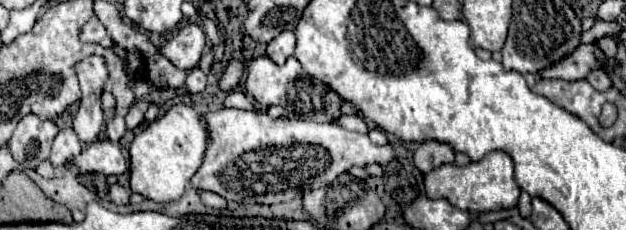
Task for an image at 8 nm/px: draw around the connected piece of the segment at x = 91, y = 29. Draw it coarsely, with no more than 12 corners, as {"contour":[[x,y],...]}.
{"contour":[[96,16],[84,26],[80,40],[114,48],[120,58],[124,50],[112,44],[106,28]]}

